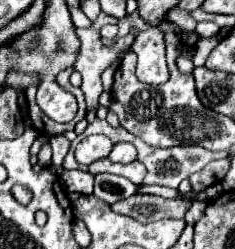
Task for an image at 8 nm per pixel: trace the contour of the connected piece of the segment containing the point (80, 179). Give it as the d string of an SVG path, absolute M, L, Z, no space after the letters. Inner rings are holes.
M63 170L59 180L65 184L67 192L91 194L93 192L93 174L81 170Z

